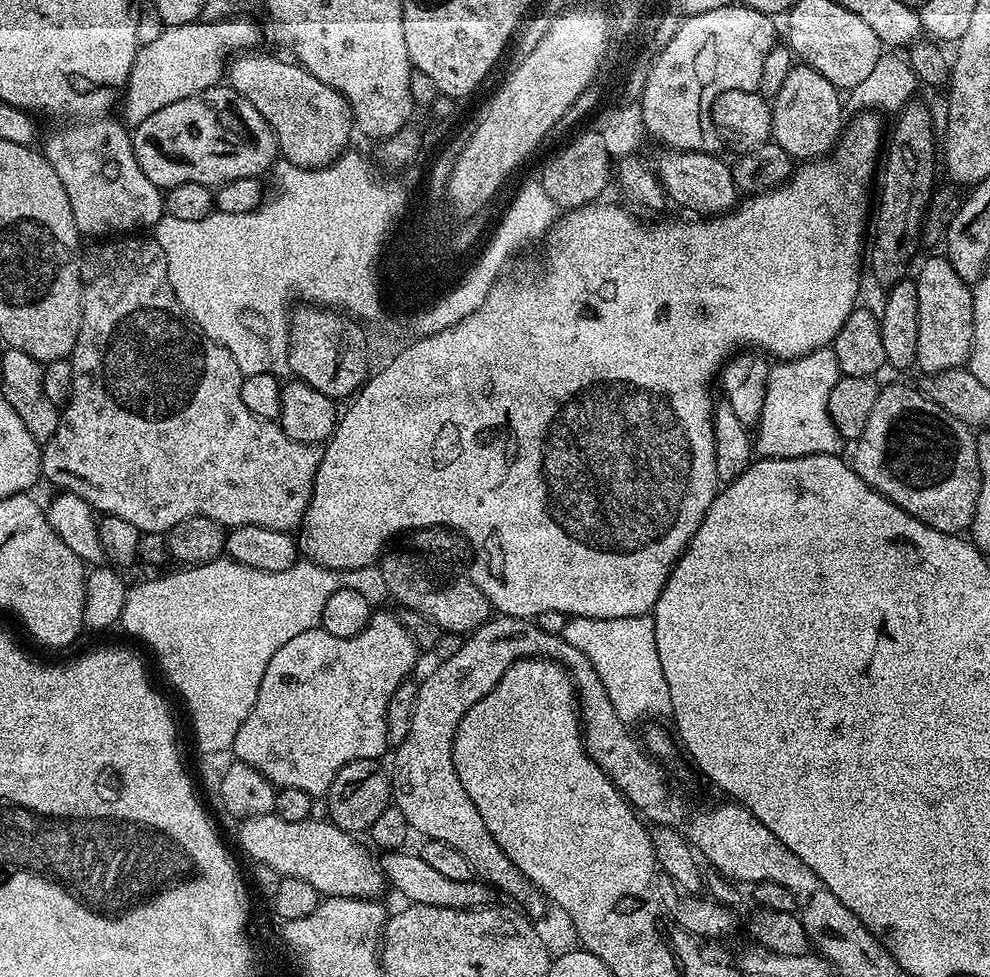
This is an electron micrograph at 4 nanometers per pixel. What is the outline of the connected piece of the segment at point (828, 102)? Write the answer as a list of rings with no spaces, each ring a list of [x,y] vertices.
[[[803,62],[797,63],[790,74],[786,74],[786,82],[782,82],[782,90],[778,90],[771,107],[771,139],[782,146],[788,156],[800,162],[827,156],[836,147],[846,124],[841,89],[835,88],[830,81],[822,78],[822,74],[818,74],[818,70]]]

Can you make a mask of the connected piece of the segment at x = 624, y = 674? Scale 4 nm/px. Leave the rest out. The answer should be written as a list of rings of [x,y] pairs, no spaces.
[[[651,615],[634,618],[586,618],[573,616],[564,627],[564,640],[574,646],[574,650],[582,650],[586,658],[590,658],[590,666],[598,670],[598,678],[602,678],[602,686],[606,686],[606,694],[610,694],[610,703],[618,713],[618,718],[626,725],[635,725],[635,720],[648,720],[651,716],[671,717],[670,686],[666,686],[666,674],[662,674],[662,662],[658,662],[658,642],[654,638],[654,622]]]

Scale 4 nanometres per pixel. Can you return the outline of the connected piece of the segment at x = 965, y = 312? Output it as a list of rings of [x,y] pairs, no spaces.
[[[947,255],[932,256],[914,276],[918,290],[918,354],[916,364],[921,373],[941,372],[951,368],[963,368],[972,353],[974,338],[974,306],[972,305],[972,288],[962,278],[958,278],[958,270],[948,261]]]

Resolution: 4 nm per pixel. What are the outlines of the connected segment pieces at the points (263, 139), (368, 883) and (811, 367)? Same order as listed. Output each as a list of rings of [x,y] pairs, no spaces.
[[[230,86],[207,88],[190,98],[170,102],[170,106],[162,106],[158,114],[150,114],[146,122],[135,125],[131,138],[142,174],[146,174],[146,178],[150,178],[150,182],[154,182],[161,190],[169,190],[182,183],[202,183],[215,189],[238,178],[254,180],[263,177],[263,172],[268,167],[269,171],[278,160],[276,136],[266,118],[262,118],[262,114],[250,106],[248,99],[239,96]]]
[[[273,814],[241,820],[238,824],[240,848],[249,856],[249,861],[274,866],[281,877],[293,876],[302,878],[302,882],[310,882],[321,897],[353,896],[359,900],[379,897],[379,892],[386,888],[386,881],[377,857],[372,857],[353,833],[343,832],[327,818],[316,819],[286,822]]]
[[[830,346],[796,360],[777,363],[768,373],[766,402],[760,422],[754,428],[755,451],[770,460],[802,458],[810,454],[837,455],[842,438],[828,413],[828,395],[841,375],[838,358]]]

